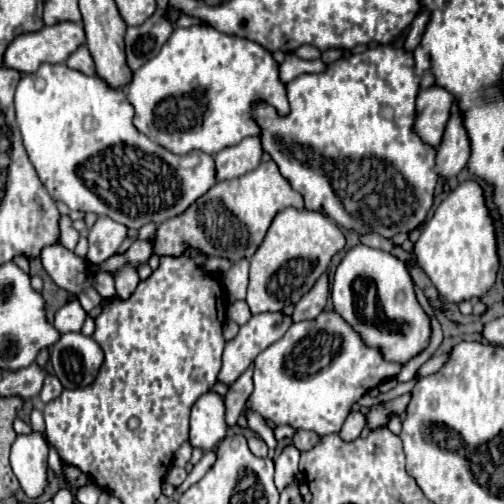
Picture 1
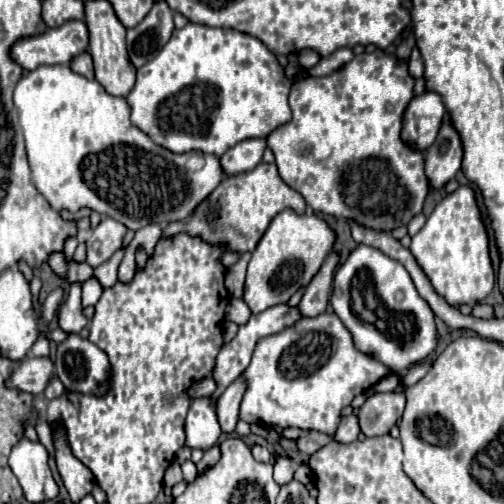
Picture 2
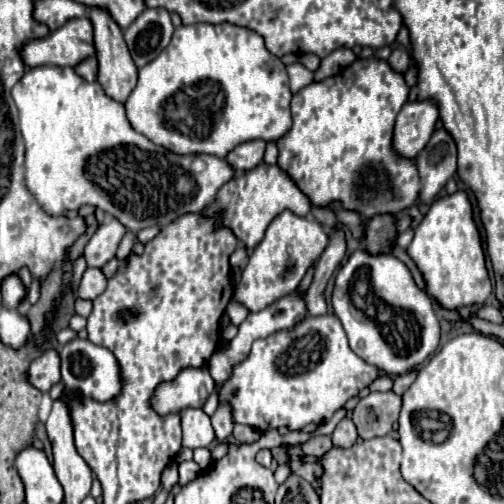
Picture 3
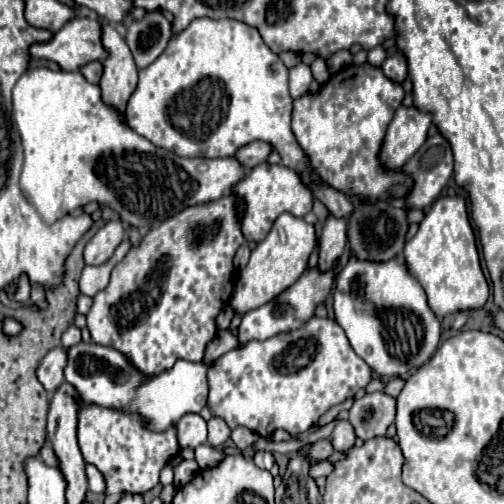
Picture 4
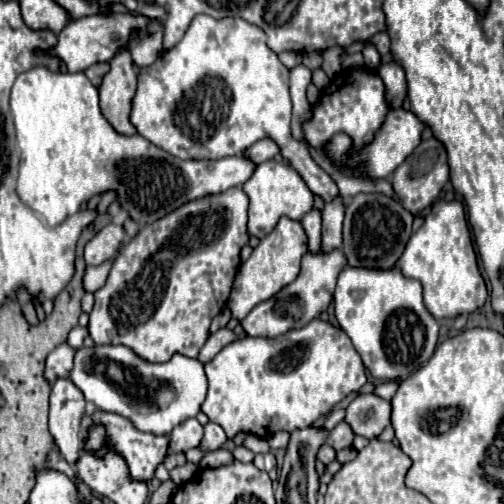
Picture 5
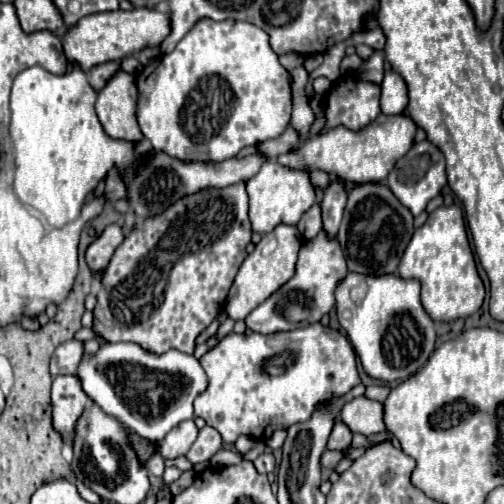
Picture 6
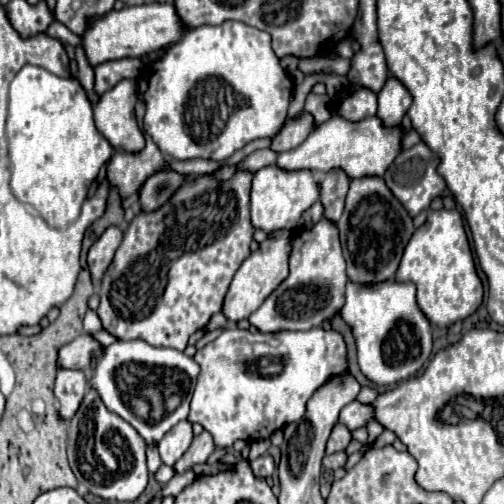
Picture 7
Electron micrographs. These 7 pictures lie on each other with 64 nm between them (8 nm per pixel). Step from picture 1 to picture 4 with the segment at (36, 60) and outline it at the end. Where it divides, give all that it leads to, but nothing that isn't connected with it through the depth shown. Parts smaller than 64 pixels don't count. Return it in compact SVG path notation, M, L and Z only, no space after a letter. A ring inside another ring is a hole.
M76 16L62 30L58 30L50 42L34 44L30 48L30 56L32 56L32 60L56 62L66 72L76 72L76 70L80 70L82 66L86 66L88 62L94 62L94 60L102 62L108 56L106 48L102 46L102 22L98 18Z

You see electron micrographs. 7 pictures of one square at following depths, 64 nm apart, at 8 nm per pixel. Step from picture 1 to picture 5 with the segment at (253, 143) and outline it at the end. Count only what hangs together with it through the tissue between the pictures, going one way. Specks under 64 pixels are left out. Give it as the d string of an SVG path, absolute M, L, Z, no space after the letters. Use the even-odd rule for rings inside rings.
M258 140L256 144L252 144L252 148L248 148L244 152L244 156L248 156L254 164L260 164L260 162L272 160L278 152L280 152L280 148L278 148L276 142L272 142L272 140Z

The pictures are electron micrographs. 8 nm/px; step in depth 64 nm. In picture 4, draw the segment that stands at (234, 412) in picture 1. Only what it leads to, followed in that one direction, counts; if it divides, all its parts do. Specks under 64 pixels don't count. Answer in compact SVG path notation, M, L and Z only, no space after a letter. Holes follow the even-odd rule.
M212 418L208 420L208 444L212 448L220 448L228 438L230 438L230 428L224 426L224 420L220 418Z

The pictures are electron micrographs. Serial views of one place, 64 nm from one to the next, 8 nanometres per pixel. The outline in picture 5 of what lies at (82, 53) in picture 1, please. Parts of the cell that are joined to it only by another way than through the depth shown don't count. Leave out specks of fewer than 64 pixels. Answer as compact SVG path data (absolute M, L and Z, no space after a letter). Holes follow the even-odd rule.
M104 62L104 64L94 64L94 66L90 66L84 74L86 74L88 80L98 88L98 86L102 84L102 78L108 74L108 70L110 70L110 64Z

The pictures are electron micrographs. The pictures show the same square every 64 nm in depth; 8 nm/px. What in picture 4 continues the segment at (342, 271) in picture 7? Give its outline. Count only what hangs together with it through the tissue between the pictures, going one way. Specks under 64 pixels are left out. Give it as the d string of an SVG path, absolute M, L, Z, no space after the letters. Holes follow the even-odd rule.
M306 268L306 272L296 280L296 284L286 288L280 296L276 296L274 300L270 300L264 306L254 308L248 314L244 314L242 324L238 328L240 344L246 344L248 340L266 340L280 332L290 332L294 328L304 326L314 316L316 306L326 302L328 294L332 290L332 284L334 284L334 268L326 270L326 272L322 272L318 268Z

